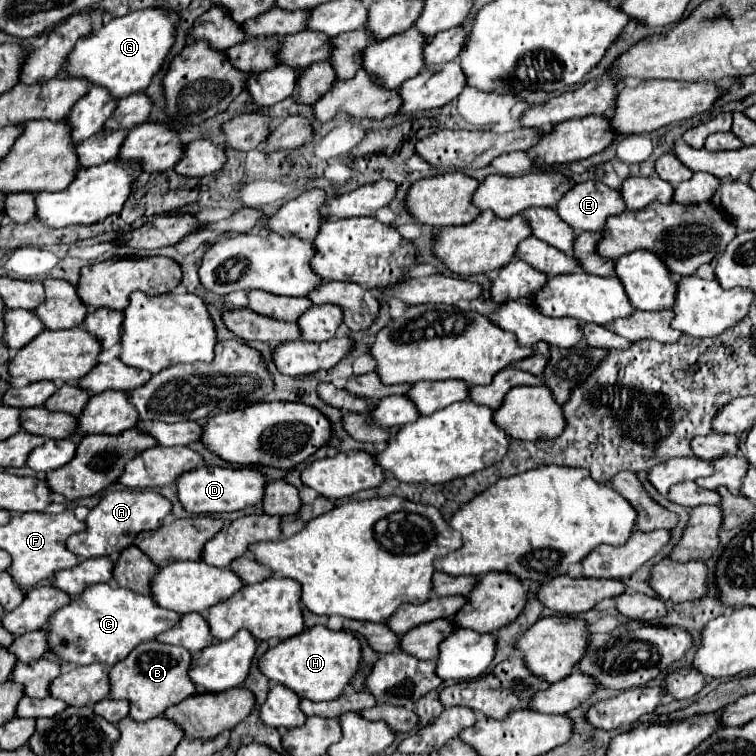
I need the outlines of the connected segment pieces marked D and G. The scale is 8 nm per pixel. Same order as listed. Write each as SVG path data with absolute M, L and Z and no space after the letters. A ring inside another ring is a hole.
M198 467L194 471L188 471L176 481L178 499L184 505L186 511L196 515L206 513L230 513L230 511L242 511L244 507L252 507L262 503L264 489L266 489L266 475L258 471L256 467Z
M142 9L124 17L110 19L92 35L78 39L76 47L68 53L60 75L86 79L90 85L104 87L114 99L142 93L162 67L164 57L174 43L176 23L178 15L164 9Z

